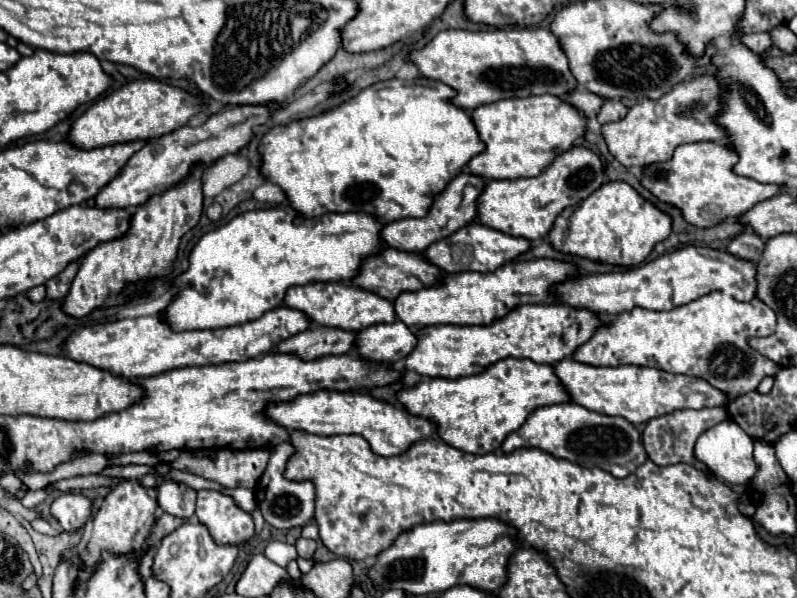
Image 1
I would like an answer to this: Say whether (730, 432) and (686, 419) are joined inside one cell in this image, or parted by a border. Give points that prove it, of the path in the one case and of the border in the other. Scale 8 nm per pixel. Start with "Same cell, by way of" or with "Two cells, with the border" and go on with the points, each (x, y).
Two cells, with the border (708, 473), (707, 467), (694, 457), (694, 445), (697, 438), (705, 430), (728, 419)

